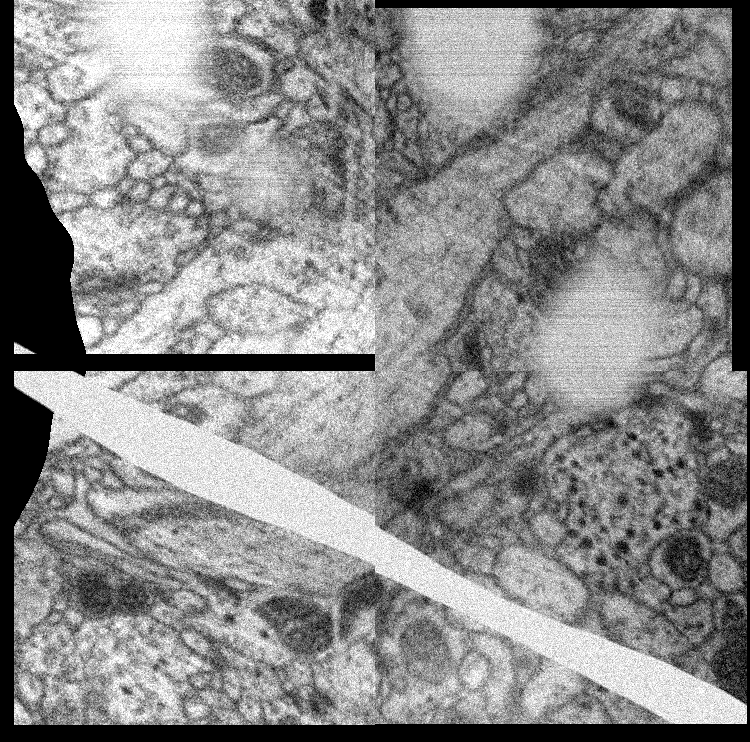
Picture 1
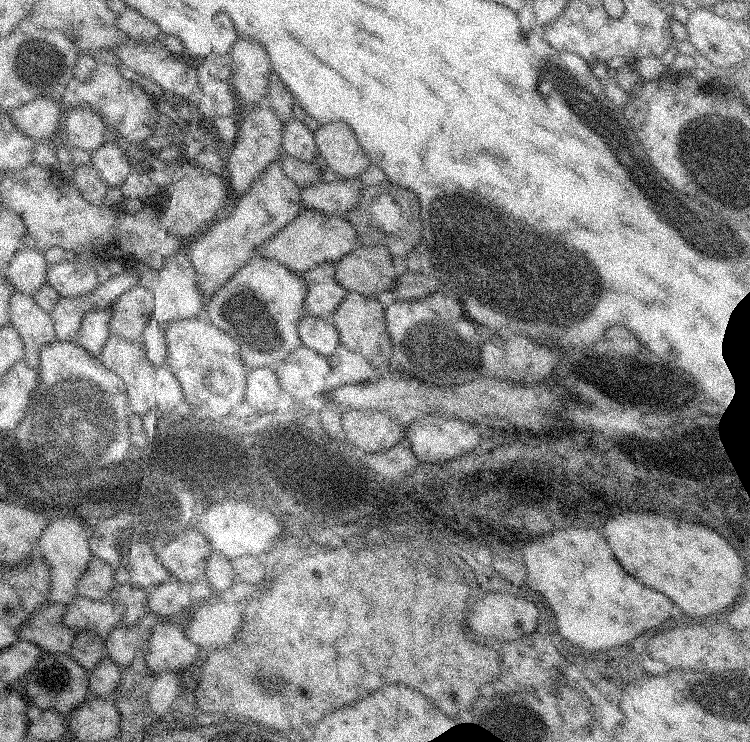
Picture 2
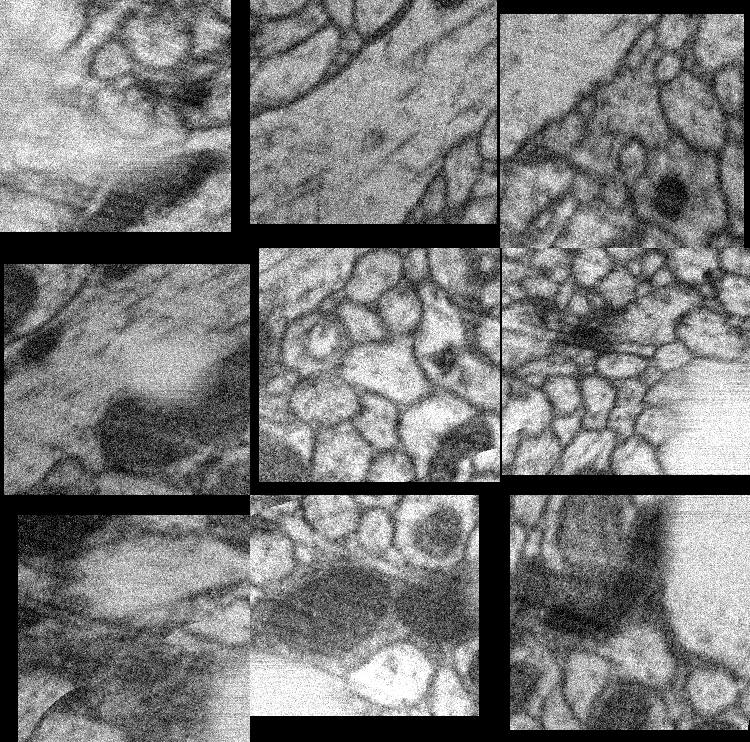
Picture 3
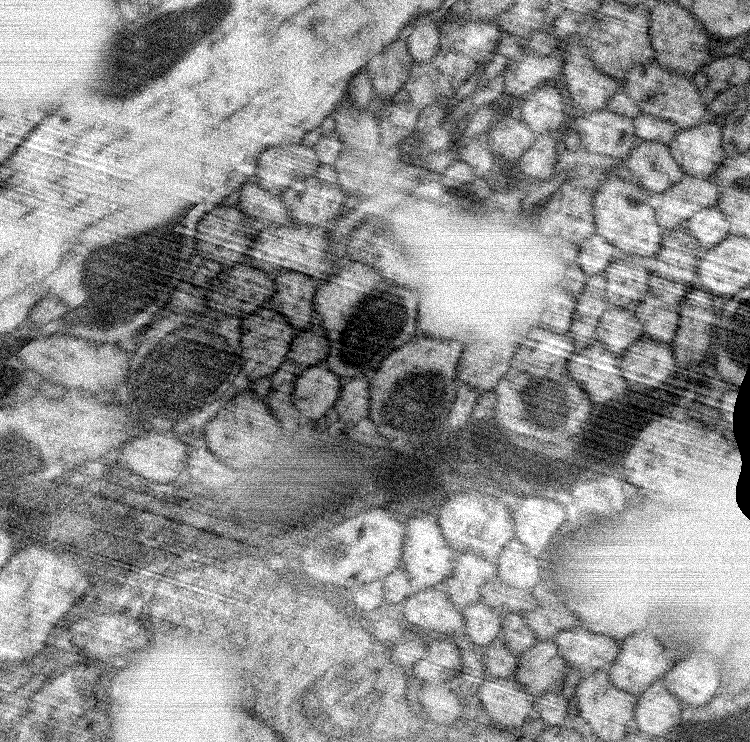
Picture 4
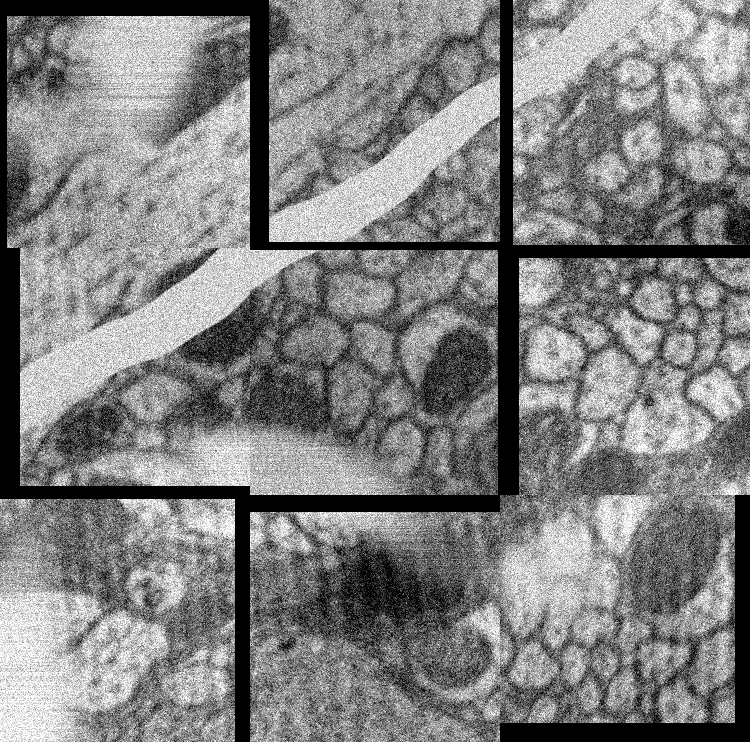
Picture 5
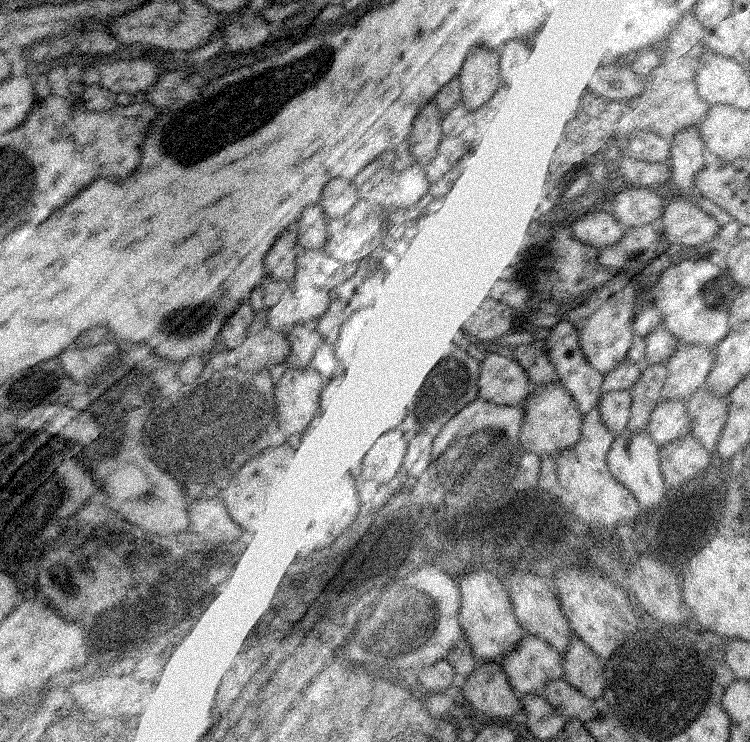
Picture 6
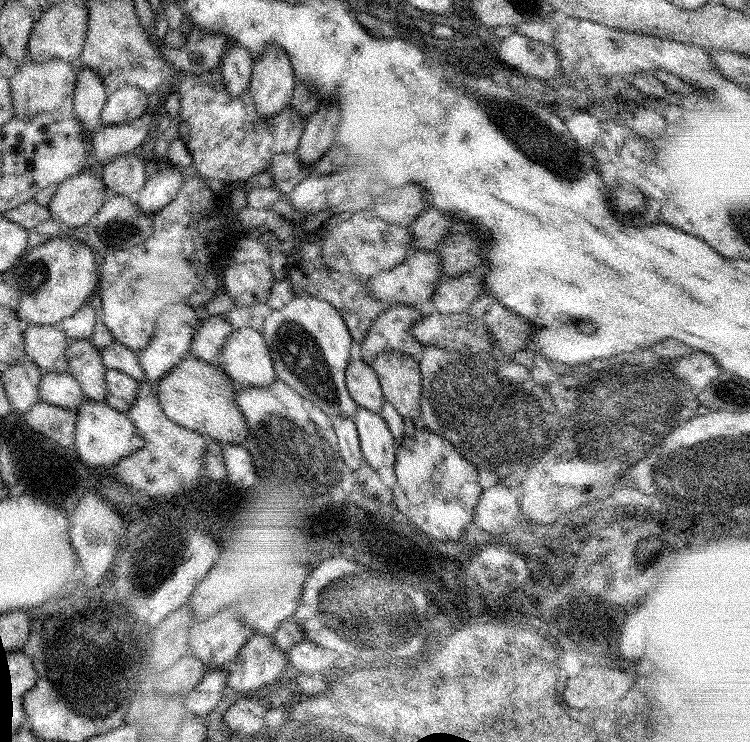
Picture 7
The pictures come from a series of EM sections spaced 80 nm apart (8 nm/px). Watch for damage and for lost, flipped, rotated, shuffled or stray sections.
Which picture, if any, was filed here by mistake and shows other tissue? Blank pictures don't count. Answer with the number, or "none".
1

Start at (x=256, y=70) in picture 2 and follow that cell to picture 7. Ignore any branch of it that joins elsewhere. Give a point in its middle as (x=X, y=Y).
(x=273, y=82)

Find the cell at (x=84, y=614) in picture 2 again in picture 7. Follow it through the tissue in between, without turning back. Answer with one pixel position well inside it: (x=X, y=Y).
(x=186, y=673)

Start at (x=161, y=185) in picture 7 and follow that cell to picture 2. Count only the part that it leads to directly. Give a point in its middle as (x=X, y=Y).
(x=111, y=161)

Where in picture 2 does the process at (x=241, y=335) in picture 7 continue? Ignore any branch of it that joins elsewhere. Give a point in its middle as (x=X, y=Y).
(x=174, y=296)

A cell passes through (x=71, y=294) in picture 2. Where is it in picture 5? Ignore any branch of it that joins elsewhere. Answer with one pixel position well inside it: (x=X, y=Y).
(x=652, y=300)

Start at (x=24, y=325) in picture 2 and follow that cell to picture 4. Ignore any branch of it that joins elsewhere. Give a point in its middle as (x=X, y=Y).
(x=590, y=303)

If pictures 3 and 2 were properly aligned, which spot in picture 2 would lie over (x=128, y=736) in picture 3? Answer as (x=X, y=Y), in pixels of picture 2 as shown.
(x=530, y=556)

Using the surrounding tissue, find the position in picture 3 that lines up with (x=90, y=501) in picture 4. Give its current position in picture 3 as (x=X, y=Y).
(x=126, y=666)

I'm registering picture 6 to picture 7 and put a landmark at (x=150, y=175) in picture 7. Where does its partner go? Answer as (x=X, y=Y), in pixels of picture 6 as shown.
(x=607, y=204)

